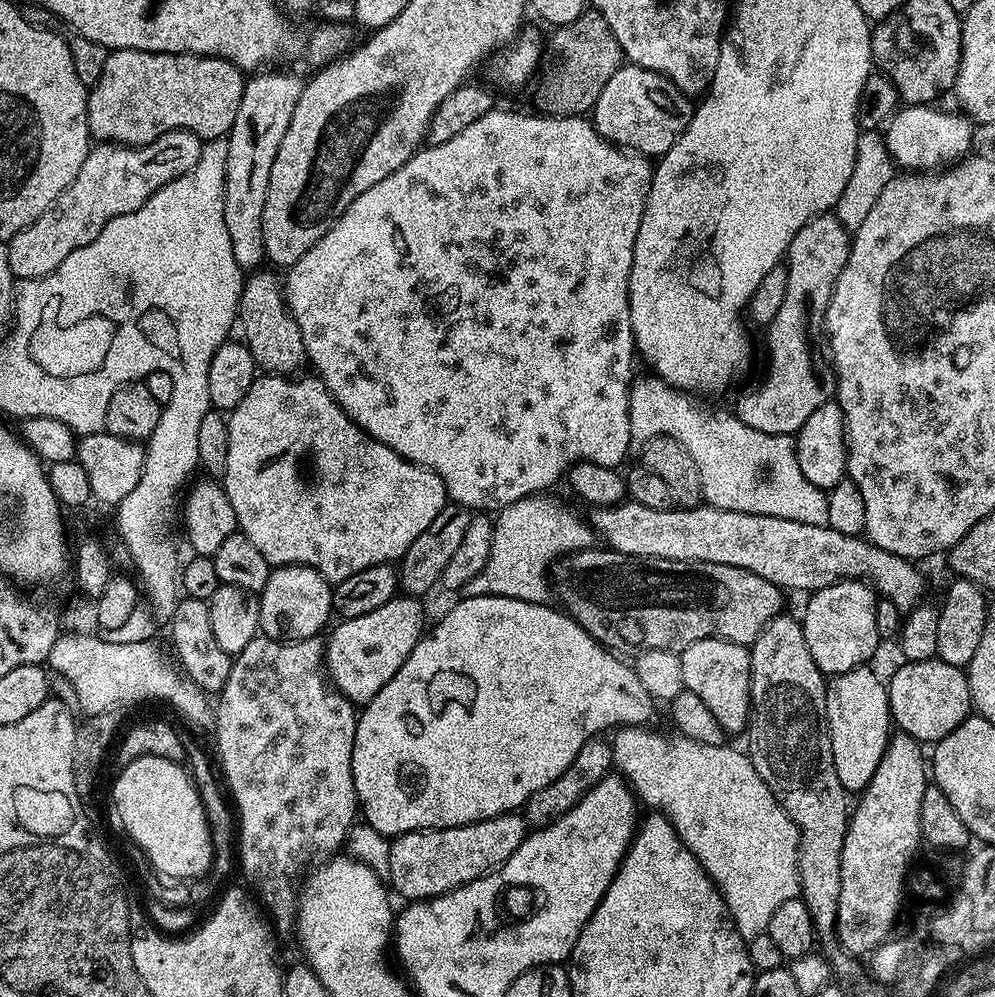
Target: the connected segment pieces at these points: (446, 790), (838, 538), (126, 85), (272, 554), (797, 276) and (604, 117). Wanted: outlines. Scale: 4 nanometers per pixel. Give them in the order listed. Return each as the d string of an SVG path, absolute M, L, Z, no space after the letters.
M464 596L460 598L460 601L433 628L431 625L425 631L419 642L414 646L414 650L410 650L406 662L402 662L398 674L394 674L394 678L390 678L390 682L386 682L386 686L382 686L382 690L378 690L378 694L374 694L374 698L363 705L362 711L359 713L356 721L354 750L352 751L352 769L354 770L354 790L356 791L358 812L362 817L363 823L374 826L374 830L378 830L378 834L395 838L407 832L425 832L427 828L457 828L458 826L473 824L479 820L489 820L495 816L500 816L504 812L516 812L517 810L523 809L528 799L534 794L538 794L538 790L550 786L550 782L554 782L554 778L561 776L572 765L574 758L578 758L578 750L582 750L582 746L586 746L588 740L604 734L607 728L609 730L615 730L621 726L644 726L649 723L648 719L652 716L654 701L646 690L646 686L642 686L642 682L638 682L638 674L636 673L635 667L631 663L623 664L616 657L619 655L615 651L609 650L603 644L598 643L577 620L565 614L559 607L548 607L549 605L547 603L535 604L534 602L522 602L518 598L506 598L505 596Z
M631 502L618 504L614 508L597 508L591 514L593 516L590 516L590 527L593 533L599 539L601 536L605 540L601 541L611 551L627 556L642 556L653 560L697 560L738 566L742 570L750 570L750 574L758 574L758 578L766 578L766 582L774 582L774 586L782 590L793 588L796 592L804 592L803 594L817 592L840 580L863 580L883 599L894 602L894 606L901 610L914 608L925 599L924 576L916 569L915 563L905 560L902 556L890 554L890 550L882 550L867 538L838 534L838 530L828 527L827 524L806 526L806 522L794 522L790 518L742 514L711 506L673 506L666 510L650 510L650 506Z
M129 48L109 51L106 67L102 70L102 78L98 78L98 82L88 88L89 137L96 142L122 144L129 148L141 148L143 144L154 142L159 136L167 132L192 132L204 142L227 137L228 131L234 126L234 118L238 114L238 102L242 102L245 79L245 73L241 69L234 67L229 60L223 60L220 56L190 56L178 52L143 52Z
M267 374L257 375L255 382L250 386L250 390L246 390L246 398L242 398L242 402L238 402L238 406L232 409L230 415L227 417L228 433L230 434L230 451L226 453L226 470L222 477L222 487L226 498L230 498L230 506L234 506L234 514L236 515L236 526L239 531L244 533L246 538L250 538L250 542L254 542L258 554L262 554L262 558L266 558L269 566L283 566L286 564L304 564L308 568L313 568L315 572L321 572L330 582L339 582L350 578L350 574L358 574L358 570L366 570L370 566L378 566L379 564L387 564L389 562L396 562L401 559L413 545L414 540L418 538L418 534L434 521L445 505L449 503L448 491L442 482L442 478L438 478L436 472L431 472L429 468L423 468L417 464L411 464L406 458L402 458L390 446L386 446L382 442L374 439L369 432L363 432L357 424L354 423L347 416L343 410L338 406L338 402L330 394L328 387L320 381L320 377L315 374L300 374L295 378L290 376L269 376Z
M835 214L818 215L794 234L786 253L786 299L766 328L768 365L764 377L757 388L742 393L734 407L734 414L746 426L771 436L792 436L818 406L829 403L834 392L833 381L820 380L815 362L804 360L804 351L812 340L812 332L821 331L838 274L846 266L849 247L849 229L840 225Z
M623 63L619 70L602 86L598 102L593 106L590 119L596 132L617 148L659 158L674 146L674 142L690 122L694 104L670 78L637 64Z

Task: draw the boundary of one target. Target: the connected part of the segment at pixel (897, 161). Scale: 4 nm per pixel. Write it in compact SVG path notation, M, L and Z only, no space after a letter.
M927 104L904 106L888 121L883 133L884 144L897 169L909 173L940 170L965 159L973 151L973 121L959 111L943 112L936 107Z

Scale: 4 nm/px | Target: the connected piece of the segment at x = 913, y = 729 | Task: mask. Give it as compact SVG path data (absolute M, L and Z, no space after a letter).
M938 658L913 660L901 663L901 665L901 668L893 674L892 680L887 681L888 710L892 714L892 723L899 731L913 736L921 745L935 745L936 741L946 738L946 734L950 734L950 730L954 730L954 726L961 724L973 711L965 669L950 666Z

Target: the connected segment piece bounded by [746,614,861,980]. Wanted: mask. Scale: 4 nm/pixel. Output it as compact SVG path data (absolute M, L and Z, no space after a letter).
M787 614L776 617L758 634L758 638L750 646L750 674L748 689L750 704L748 705L748 745L746 751L754 762L754 770L766 782L772 796L786 810L789 818L796 823L800 831L800 847L796 850L796 865L800 875L800 896L806 910L810 912L815 939L824 947L823 955L831 965L831 971L844 980L856 980L860 976L861 961L848 955L836 938L836 915L838 914L838 898L840 897L840 859L844 835L848 829L850 815L850 794L838 782L838 774L834 770L834 754L830 750L828 723L826 722L826 676L818 670L814 658L810 658L810 650L806 650L806 638L799 619Z

